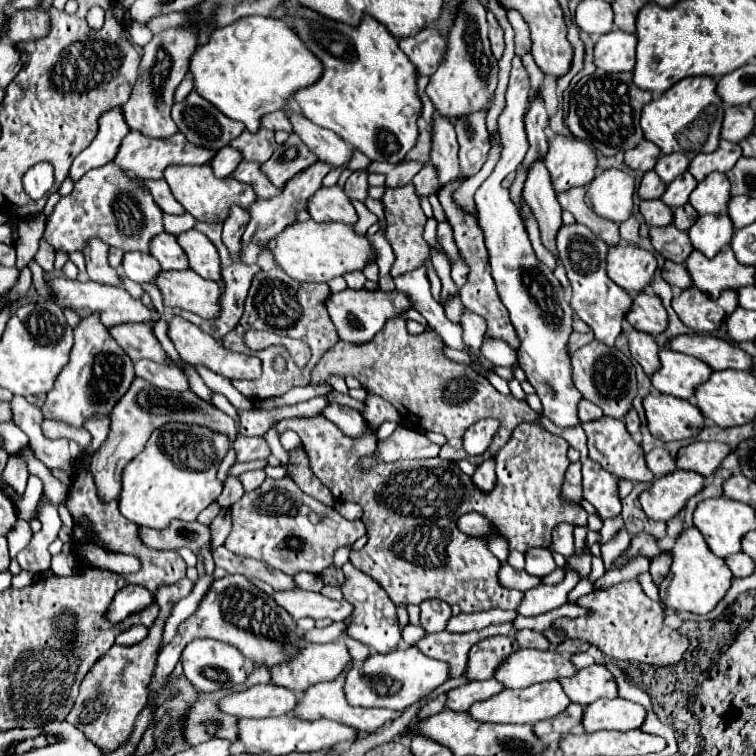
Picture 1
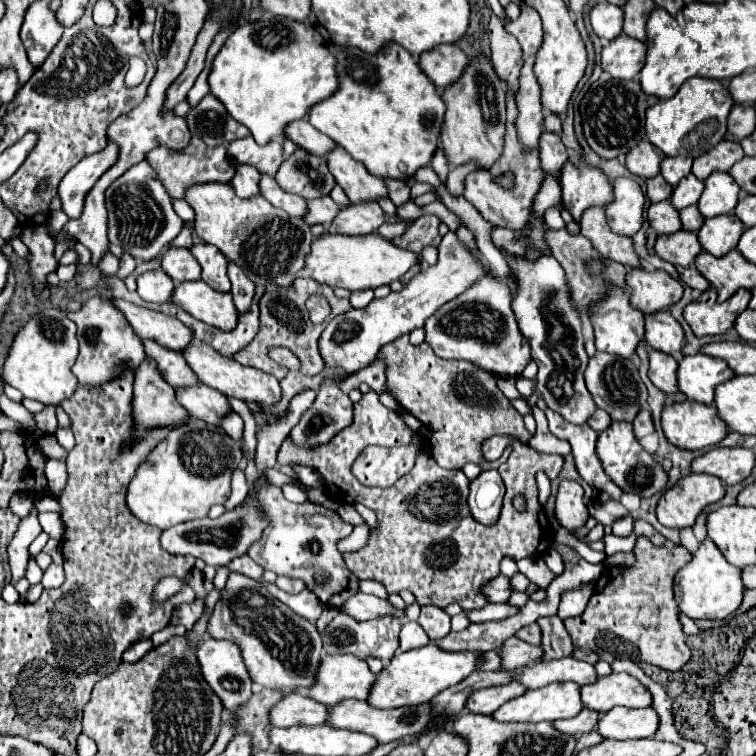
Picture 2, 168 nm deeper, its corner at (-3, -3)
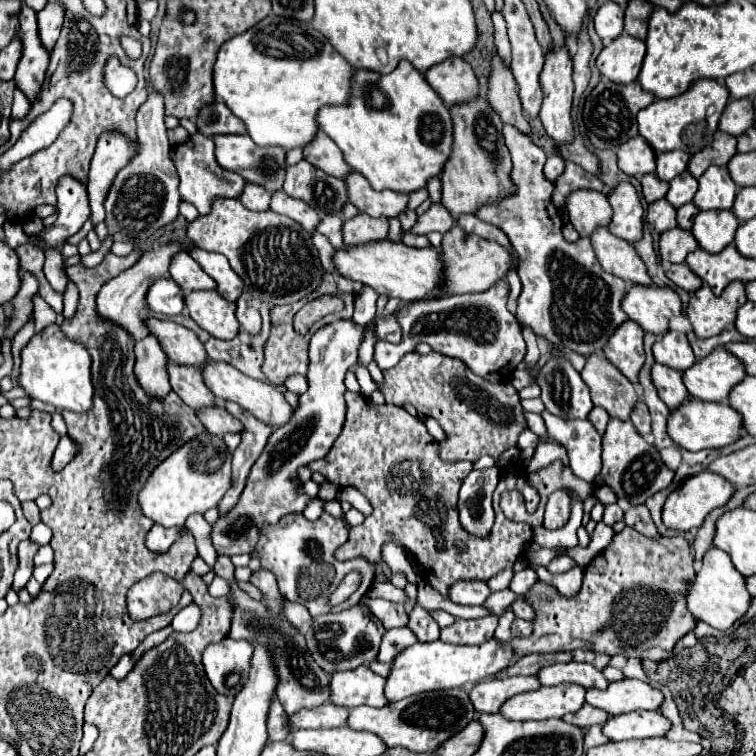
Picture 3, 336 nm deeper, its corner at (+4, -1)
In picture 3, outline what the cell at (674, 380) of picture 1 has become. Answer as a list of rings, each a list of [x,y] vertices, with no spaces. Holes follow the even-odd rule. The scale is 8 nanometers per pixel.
[[[716,348],[708,358],[698,360],[684,372],[688,392],[698,400],[726,402],[730,390],[746,376],[744,364],[724,348]]]

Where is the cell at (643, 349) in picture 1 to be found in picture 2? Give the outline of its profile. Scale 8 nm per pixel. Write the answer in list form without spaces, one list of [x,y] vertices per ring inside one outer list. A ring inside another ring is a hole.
[[[647,348],[649,354],[649,378],[661,392],[677,392],[677,360],[665,352],[655,352]]]

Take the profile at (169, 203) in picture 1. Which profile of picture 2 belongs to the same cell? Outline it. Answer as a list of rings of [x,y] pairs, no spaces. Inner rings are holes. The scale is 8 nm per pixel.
[[[173,200],[173,208],[175,208],[177,216],[179,216],[185,224],[187,224],[187,222],[193,222],[195,212],[193,212],[193,208],[191,208],[185,200]]]

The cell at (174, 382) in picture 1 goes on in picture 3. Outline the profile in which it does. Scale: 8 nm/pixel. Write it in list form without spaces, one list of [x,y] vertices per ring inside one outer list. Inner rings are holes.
[[[214,406],[214,408],[204,408],[196,412],[200,422],[206,426],[210,434],[226,434],[226,432],[244,432],[244,426],[228,414],[224,406]]]

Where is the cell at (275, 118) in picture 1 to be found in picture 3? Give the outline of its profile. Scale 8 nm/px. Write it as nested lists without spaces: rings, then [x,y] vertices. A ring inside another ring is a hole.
[[[322,130],[308,146],[304,146],[304,158],[312,166],[326,172],[328,176],[334,176],[340,180],[346,180],[346,176],[352,172],[352,168],[344,162],[340,148]]]

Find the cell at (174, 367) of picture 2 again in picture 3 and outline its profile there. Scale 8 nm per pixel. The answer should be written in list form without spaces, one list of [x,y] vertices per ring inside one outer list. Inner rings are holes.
[[[168,364],[168,374],[170,374],[170,384],[172,390],[194,410],[202,408],[212,408],[216,406],[214,394],[208,390],[204,384],[204,376],[200,368],[194,366],[178,366],[178,364]]]

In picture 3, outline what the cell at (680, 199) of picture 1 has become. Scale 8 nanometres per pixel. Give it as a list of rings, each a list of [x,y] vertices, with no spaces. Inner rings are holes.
[[[682,172],[680,176],[676,176],[676,178],[670,182],[670,190],[668,190],[668,194],[666,194],[666,200],[668,200],[674,208],[680,208],[682,204],[692,202],[696,190],[698,190],[696,178],[694,178],[690,172]]]

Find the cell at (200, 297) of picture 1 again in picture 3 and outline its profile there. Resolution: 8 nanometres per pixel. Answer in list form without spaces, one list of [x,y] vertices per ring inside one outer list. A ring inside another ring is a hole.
[[[216,290],[186,294],[186,308],[192,320],[216,338],[232,340],[240,332],[236,306],[224,300]]]

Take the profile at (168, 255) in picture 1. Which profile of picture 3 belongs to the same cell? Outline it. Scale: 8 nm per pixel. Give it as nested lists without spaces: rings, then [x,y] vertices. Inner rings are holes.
[[[186,252],[176,254],[170,264],[170,274],[184,294],[194,290],[214,290],[216,282],[200,268],[200,264]]]

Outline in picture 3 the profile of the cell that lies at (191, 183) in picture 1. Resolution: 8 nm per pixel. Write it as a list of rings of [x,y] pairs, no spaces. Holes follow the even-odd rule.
[[[218,198],[212,214],[188,224],[188,240],[202,250],[224,254],[256,302],[270,306],[292,304],[312,294],[322,282],[322,264],[312,236],[298,222],[270,210],[252,212],[240,200]]]

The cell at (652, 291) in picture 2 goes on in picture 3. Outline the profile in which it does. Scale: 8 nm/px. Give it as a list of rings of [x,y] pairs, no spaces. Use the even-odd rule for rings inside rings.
[[[636,284],[622,300],[622,310],[628,314],[630,320],[642,326],[644,332],[662,336],[670,330],[668,320],[682,314],[682,302],[678,294],[670,288]]]

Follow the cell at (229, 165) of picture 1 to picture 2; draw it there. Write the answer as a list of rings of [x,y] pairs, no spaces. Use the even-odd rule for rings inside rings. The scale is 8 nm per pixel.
[[[237,164],[235,166],[235,176],[231,178],[231,188],[237,196],[241,198],[249,198],[249,196],[257,196],[259,194],[259,172],[247,164]]]

